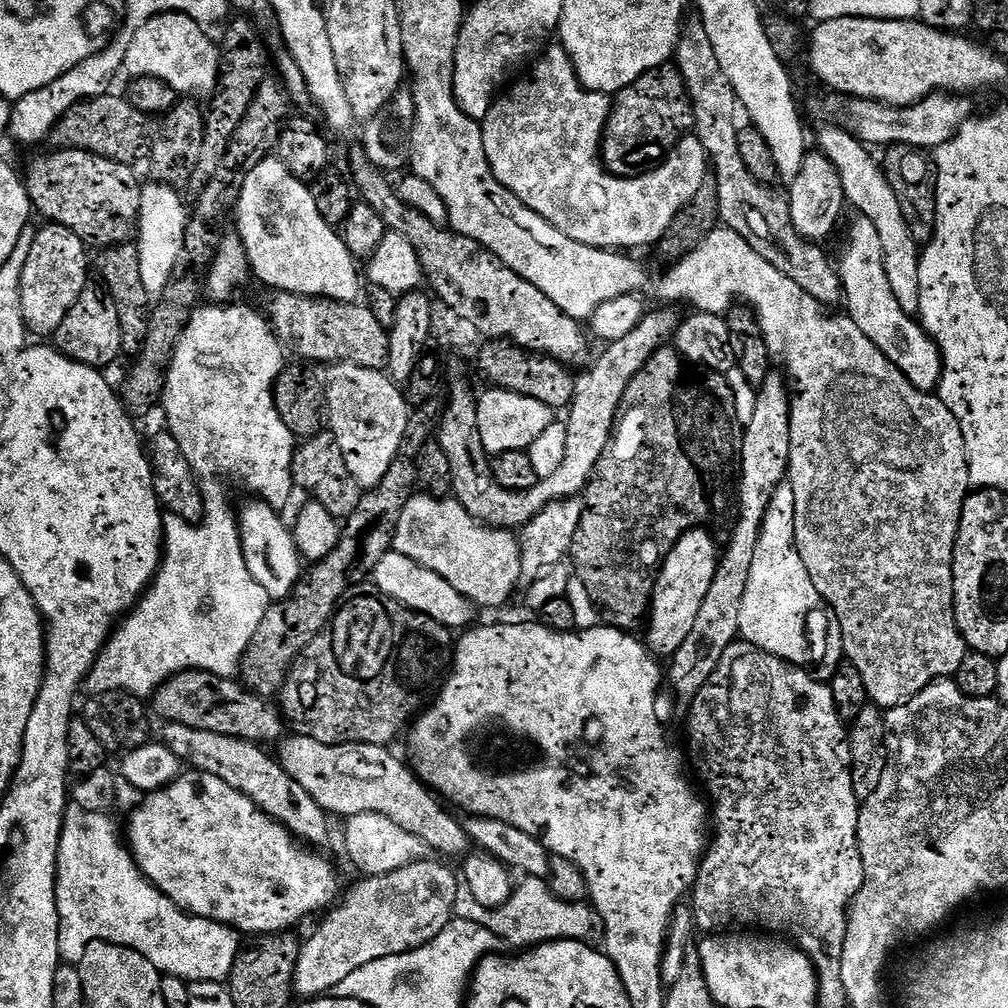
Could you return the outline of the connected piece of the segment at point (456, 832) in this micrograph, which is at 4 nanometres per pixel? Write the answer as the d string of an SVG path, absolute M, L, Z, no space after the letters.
M288 734L279 741L278 747L278 759L286 774L290 774L325 813L339 818L371 812L386 814L386 818L398 822L402 830L410 830L410 834L422 838L425 849L434 848L457 858L469 851L470 839L463 823L456 821L415 771L385 745L323 744L314 742L314 738Z

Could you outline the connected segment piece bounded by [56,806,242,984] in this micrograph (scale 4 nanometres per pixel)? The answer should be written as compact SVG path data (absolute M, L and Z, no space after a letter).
M75 806L69 807L68 811L64 813L64 829L62 830L62 838L58 846L58 862L56 863L56 905L58 906L58 918L60 919L61 961L73 966L79 965L86 946L90 946L90 942L94 942L95 940L104 940L107 944L121 944L123 948L133 948L135 952L145 956L164 976L177 976L179 980L185 982L209 980L210 982L218 982L219 984L225 983L228 977L232 975L234 962L242 951L242 943L240 944L241 937L233 929L225 925L213 920L207 920L201 916L194 916L191 912L184 911L183 908L179 908L170 898L166 898L161 894L142 874L142 870L136 864L131 851L129 851L125 841L122 839L121 829L120 832L116 829L116 824L111 820L112 818L106 812L94 814L90 810L82 810Z

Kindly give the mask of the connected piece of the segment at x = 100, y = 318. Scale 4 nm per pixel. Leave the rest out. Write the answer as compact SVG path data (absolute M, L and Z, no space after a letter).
M90 282L78 294L78 302L70 306L70 314L58 326L54 337L56 351L68 356L74 362L85 364L97 370L107 369L107 364L112 364L122 356L122 329L119 326L119 316L114 298L108 293L103 283Z

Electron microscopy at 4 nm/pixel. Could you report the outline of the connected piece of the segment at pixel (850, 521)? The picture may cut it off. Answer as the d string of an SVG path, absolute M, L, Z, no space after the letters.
M717 226L706 238L706 242L702 242L702 246L675 261L669 268L672 269L652 284L652 292L658 299L685 300L686 303L693 304L693 309L713 312L716 316L729 313L737 302L747 306L760 324L760 335L769 346L770 356L784 363L783 371L794 385L790 410L790 462L786 482L794 490L796 549L806 566L806 574L810 574L810 582L814 582L818 590L821 601L836 612L841 622L845 657L851 664L858 666L859 672L862 673L862 682L866 682L869 701L881 710L896 708L935 680L955 677L958 666L962 666L966 645L956 625L952 559L962 518L962 506L970 491L966 442L962 438L962 426L958 418L950 414L950 410L940 401L939 395L915 388L890 363L886 354L882 354L882 350L878 350L878 346L874 346L874 342L870 342L870 338L866 338L866 334L858 330L851 316L831 316L828 313L831 311L825 305L810 298L810 294L806 294L806 290L802 290L802 286L794 282L794 278L786 278L782 270L770 266L770 262L766 262L766 258L762 258L762 254L758 254L758 250L750 247L746 238L742 238L734 230Z

